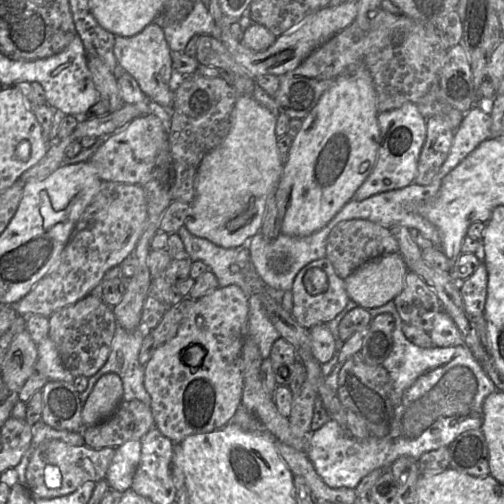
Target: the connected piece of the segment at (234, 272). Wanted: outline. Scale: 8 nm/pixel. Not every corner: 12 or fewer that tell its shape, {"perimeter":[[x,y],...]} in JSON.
{"perimeter":[[177,234],[187,257],[204,262],[219,287],[237,285],[249,299],[240,269],[251,260],[248,243],[224,248],[194,236]]}

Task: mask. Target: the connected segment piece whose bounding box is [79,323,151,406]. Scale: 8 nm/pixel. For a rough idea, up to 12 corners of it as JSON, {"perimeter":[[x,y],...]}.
{"perimeter":[[117,326],[105,364],[79,394],[82,404],[106,373],[117,374],[123,400],[150,406],[145,365],[138,361],[147,331]]}

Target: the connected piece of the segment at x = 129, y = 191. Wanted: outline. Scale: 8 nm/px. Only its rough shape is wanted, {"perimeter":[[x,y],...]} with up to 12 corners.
{"perimeter":[[102,181],[57,262],[14,304],[42,315],[89,295],[133,252],[144,189]]}

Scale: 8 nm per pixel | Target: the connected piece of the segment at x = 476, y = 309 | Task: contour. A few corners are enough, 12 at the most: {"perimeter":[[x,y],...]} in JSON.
{"perimeter":[[483,261],[460,282],[467,313],[483,315],[488,272]]}

